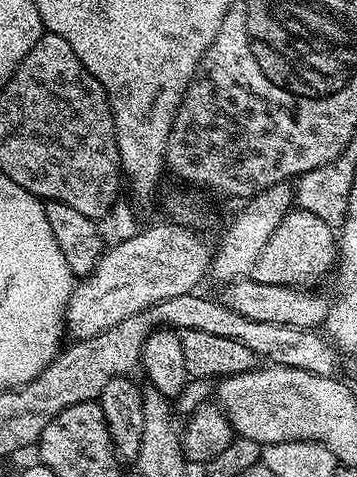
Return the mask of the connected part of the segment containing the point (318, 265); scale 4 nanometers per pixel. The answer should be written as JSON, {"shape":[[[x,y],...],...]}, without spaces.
{"shape":[[[300,208],[290,210],[283,220],[279,220],[279,226],[275,232],[271,232],[271,238],[263,247],[263,252],[259,252],[259,260],[255,260],[252,278],[263,284],[275,284],[276,286],[295,286],[298,288],[316,287],[316,282],[324,276],[325,273],[334,269],[335,263],[339,257],[339,238],[335,233],[334,227],[328,222],[324,222],[315,212],[307,212]]]}

